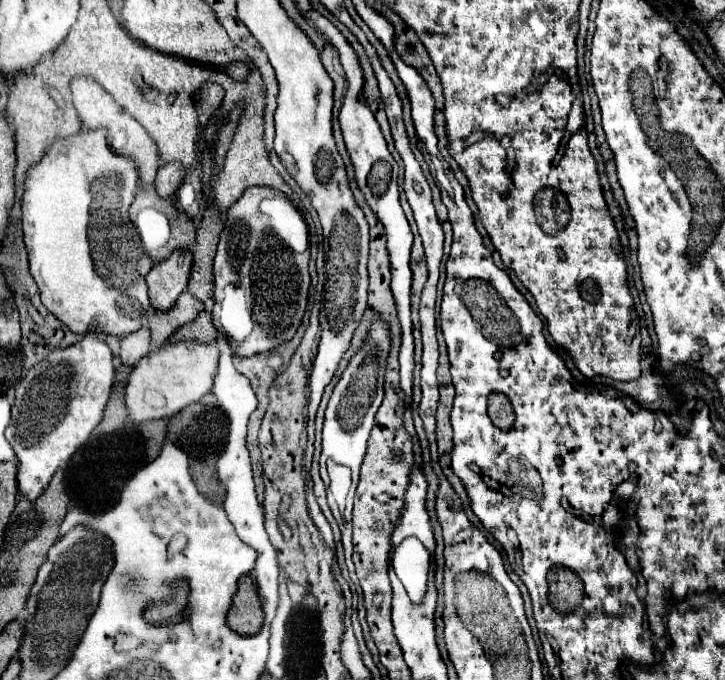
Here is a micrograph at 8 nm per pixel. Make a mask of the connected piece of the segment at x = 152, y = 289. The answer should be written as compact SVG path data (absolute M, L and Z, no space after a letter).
M174 250L166 260L158 262L146 276L148 296L156 310L172 308L172 302L184 292L192 268L190 250Z

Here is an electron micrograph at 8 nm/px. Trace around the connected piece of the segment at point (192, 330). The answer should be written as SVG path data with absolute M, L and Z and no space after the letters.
M202 310L192 322L184 324L178 328L172 336L170 342L182 342L182 340L194 340L194 342L214 342L218 338L218 330L212 322L210 312Z

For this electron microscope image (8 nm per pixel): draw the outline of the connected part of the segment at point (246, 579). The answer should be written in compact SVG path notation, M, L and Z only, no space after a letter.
M242 576L238 582L238 592L234 596L232 610L228 612L228 624L242 636L258 634L264 624L262 602L254 590L254 580L250 576Z

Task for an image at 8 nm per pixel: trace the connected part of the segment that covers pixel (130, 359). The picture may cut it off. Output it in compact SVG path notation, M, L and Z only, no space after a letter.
M146 326L124 336L120 342L120 360L126 366L134 366L148 352L150 352L150 330Z

